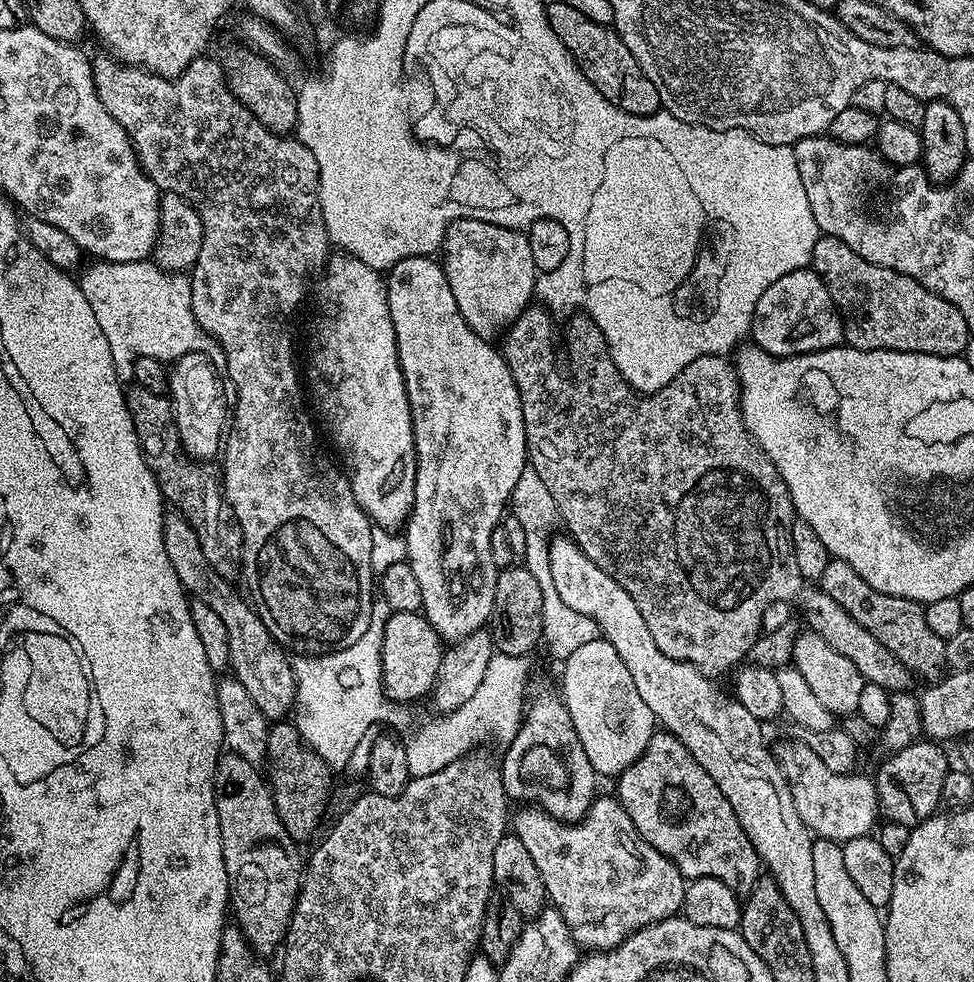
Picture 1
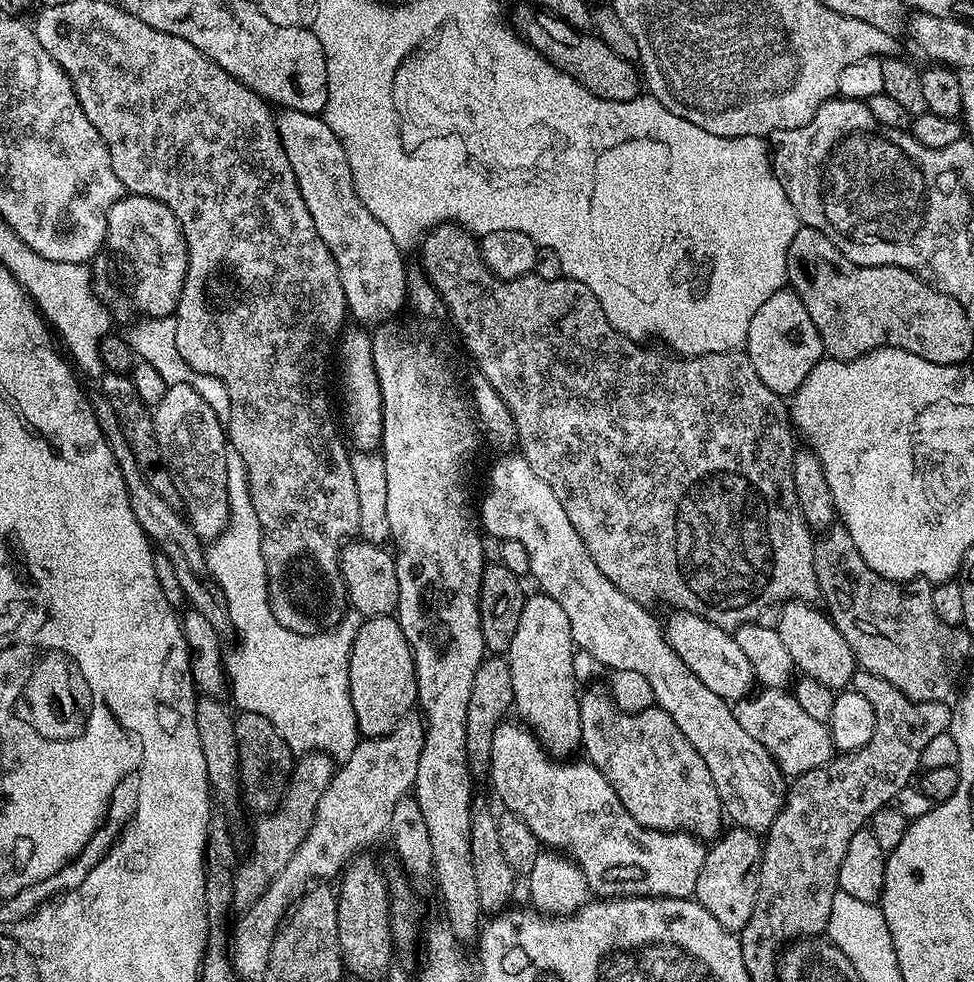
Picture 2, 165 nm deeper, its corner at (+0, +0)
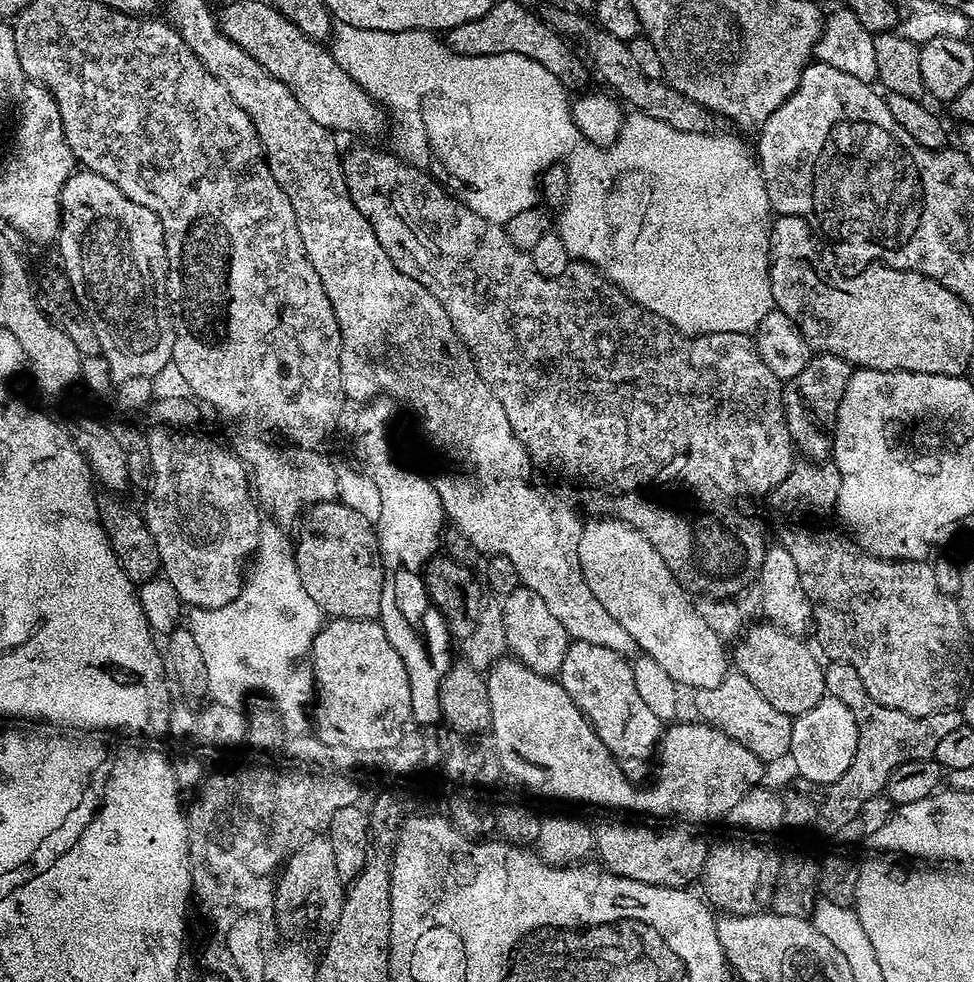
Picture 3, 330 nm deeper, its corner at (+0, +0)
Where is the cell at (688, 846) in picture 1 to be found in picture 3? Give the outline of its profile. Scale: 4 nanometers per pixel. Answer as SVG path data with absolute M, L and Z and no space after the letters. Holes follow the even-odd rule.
M572 640L562 661L558 679L560 685L566 690L566 694L570 694L570 702L574 702L574 706L578 706L578 710L590 722L594 734L602 740L602 746L606 746L606 750L610 750L610 754L618 762L622 774L633 782L647 781L662 739L662 722L658 718L658 714L652 713L647 708L646 702L642 702L638 690L634 690L634 670L629 657L622 652L606 650L606 646L596 646L594 642Z

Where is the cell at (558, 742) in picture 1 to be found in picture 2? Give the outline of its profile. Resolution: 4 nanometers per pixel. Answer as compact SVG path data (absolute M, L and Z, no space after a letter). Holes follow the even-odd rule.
M536 592L529 595L523 604L518 625L514 630L513 641L508 647L506 659L510 666L513 707L518 710L519 719L535 733L540 744L553 758L568 758L575 748L581 747L581 714L578 681L574 674L573 658L576 653L575 644L570 634L570 620L566 610L556 599Z

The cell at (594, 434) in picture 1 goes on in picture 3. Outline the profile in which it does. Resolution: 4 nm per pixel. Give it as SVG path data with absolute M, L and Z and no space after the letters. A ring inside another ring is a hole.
M356 148L349 156L347 153L343 157L342 163L352 201L370 222L378 242L382 242L382 250L390 254L390 262L394 262L394 266L398 266L402 274L422 282L422 286L426 286L426 290L430 290L434 298L438 298L454 330L468 347L478 374L486 382L486 386L490 386L494 398L502 402L502 410L506 410L506 418L510 418L510 426L524 443L528 455L537 461L545 460L558 475L565 476L600 496L601 506L608 511L605 513L611 514L617 520L624 520L627 524L633 524L650 542L650 546L654 546L654 550L662 554L662 562L666 562L666 566L685 589L718 600L739 597L753 583L753 574L759 573L766 547L764 528L756 517L756 507L775 488L777 491L783 485L784 479L792 472L794 463L794 445L784 413L784 386L774 370L770 370L770 366L762 362L762 354L758 354L755 339L747 332L685 336L670 322L666 322L666 318L646 310L641 304L635 304L593 264L569 263L566 271L558 278L546 278L538 274L531 255L510 242L505 225L488 221L482 215L476 214L455 195L447 196L443 186L438 181L431 180L427 171L409 164L391 151Z

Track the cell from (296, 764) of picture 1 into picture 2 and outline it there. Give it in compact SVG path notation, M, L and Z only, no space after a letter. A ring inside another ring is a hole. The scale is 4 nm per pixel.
M241 709L234 718L235 741L238 742L240 759L239 787L244 792L244 800L256 811L256 814L271 812L280 802L285 788L288 787L288 775L292 772L294 753L281 738L277 730L262 714Z

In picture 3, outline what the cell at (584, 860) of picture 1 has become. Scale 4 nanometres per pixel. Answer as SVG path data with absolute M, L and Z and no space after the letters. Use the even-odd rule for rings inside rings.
M515 658L497 660L487 669L486 679L492 741L501 773L507 779L509 776L525 784L530 791L548 800L565 800L568 804L585 804L588 808L597 808L600 817L594 820L595 851L598 856L600 852L599 863L619 876L667 888L688 888L695 880L697 883L710 851L708 831L719 820L720 823L727 821L734 806L738 806L744 795L763 781L760 779L764 776L765 761L746 750L746 746L734 742L734 738L725 732L719 732L703 722L672 722L662 732L654 779L647 786L637 786L622 774L618 762L610 750L602 746L602 740L594 734L590 722L578 710L578 706L570 702L570 694L566 694L559 679L535 673Z

